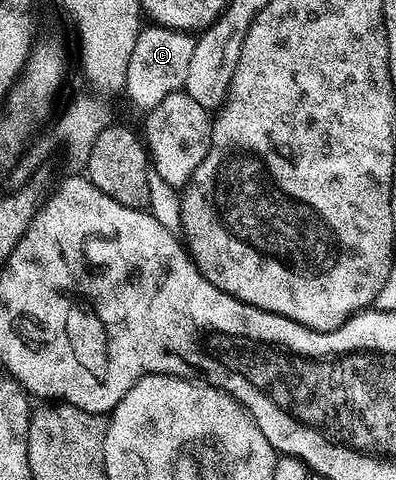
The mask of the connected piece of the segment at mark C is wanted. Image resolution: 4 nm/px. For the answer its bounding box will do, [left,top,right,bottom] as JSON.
[124,24,195,112]

